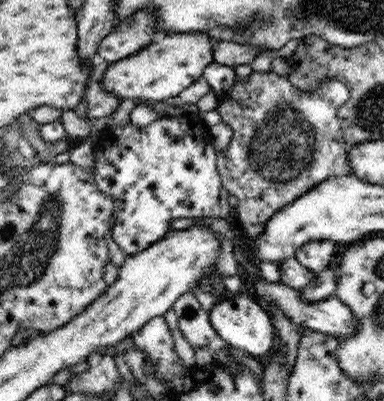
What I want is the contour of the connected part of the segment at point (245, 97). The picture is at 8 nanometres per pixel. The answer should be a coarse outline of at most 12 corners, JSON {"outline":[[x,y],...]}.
{"outline":[[272,70],[220,95],[218,170],[243,235],[355,175],[331,78]]}

